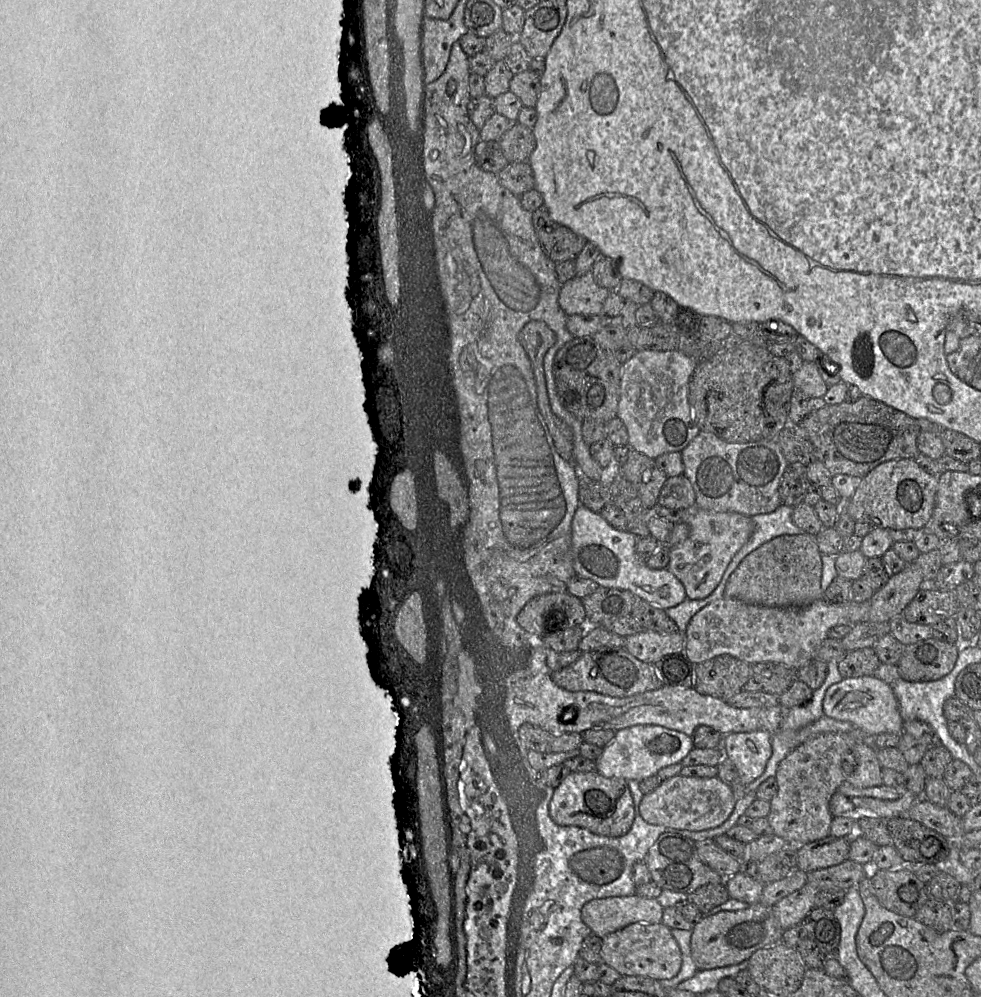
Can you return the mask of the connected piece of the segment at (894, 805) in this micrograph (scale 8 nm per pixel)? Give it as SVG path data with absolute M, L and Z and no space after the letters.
M844 781L839 787L838 787L838 792L844 794L847 798L849 798L851 800L851 802L855 805L856 808L856 814L872 814L872 815L876 815L879 816L881 818L884 819L890 819L892 817L896 817L896 816L900 816L900 815L907 815L907 812L909 811L909 809L914 805L914 803L917 801L917 799L919 797L923 797L922 796L917 796L915 794L913 794L910 790L908 790L906 787L904 786L887 786L885 784L880 785L880 786L875 786L875 787L867 787L867 788L861 788L861 787L857 787L852 785L851 783L849 783L848 781Z

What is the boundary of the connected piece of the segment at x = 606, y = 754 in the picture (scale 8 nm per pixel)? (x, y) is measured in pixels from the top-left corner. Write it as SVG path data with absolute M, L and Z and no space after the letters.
M636 725L615 732L613 740L595 761L596 771L605 777L641 781L657 775L664 767L680 763L693 748L693 740L684 733L661 726Z

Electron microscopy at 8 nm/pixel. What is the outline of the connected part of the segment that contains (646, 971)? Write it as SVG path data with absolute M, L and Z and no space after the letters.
M637 922L602 938L601 960L621 976L649 977L667 980L682 967L682 953L671 929L661 923Z

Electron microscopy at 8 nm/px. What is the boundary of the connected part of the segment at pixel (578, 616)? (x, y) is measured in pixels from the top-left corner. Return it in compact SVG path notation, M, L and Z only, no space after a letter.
M568 591L566 592L552 592L545 593L538 596L535 596L530 601L528 601L525 606L522 608L520 613L517 616L517 621L519 625L528 633L538 636L544 636L545 623L552 614L557 614L557 617L562 618L556 622L552 622L549 626L554 626L558 629L559 626L562 628L570 628L574 626L587 626L587 616L585 608L582 604L582 600Z

